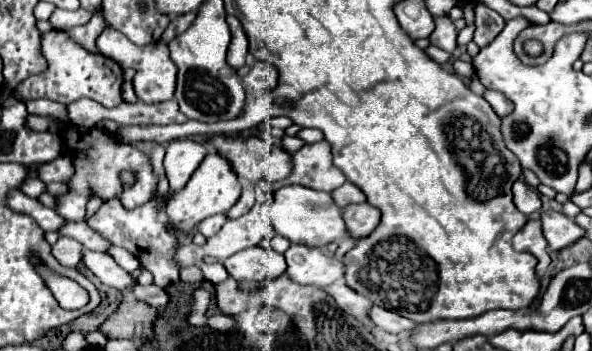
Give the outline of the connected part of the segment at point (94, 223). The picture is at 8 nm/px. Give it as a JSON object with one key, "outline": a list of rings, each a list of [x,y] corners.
{"outline":[[[155,198],[149,204],[135,208],[133,212],[127,212],[125,208],[121,208],[119,200],[103,202],[103,206],[95,212],[95,216],[91,216],[87,220],[87,224],[95,232],[99,232],[105,240],[109,240],[111,244],[121,246],[121,248],[129,250],[133,256],[137,256],[143,262],[143,266],[153,274],[157,286],[165,288],[179,280],[179,268],[177,268],[177,264],[173,264],[173,252],[175,252],[177,238],[175,238],[175,232],[167,230],[165,224],[159,222]]]}

